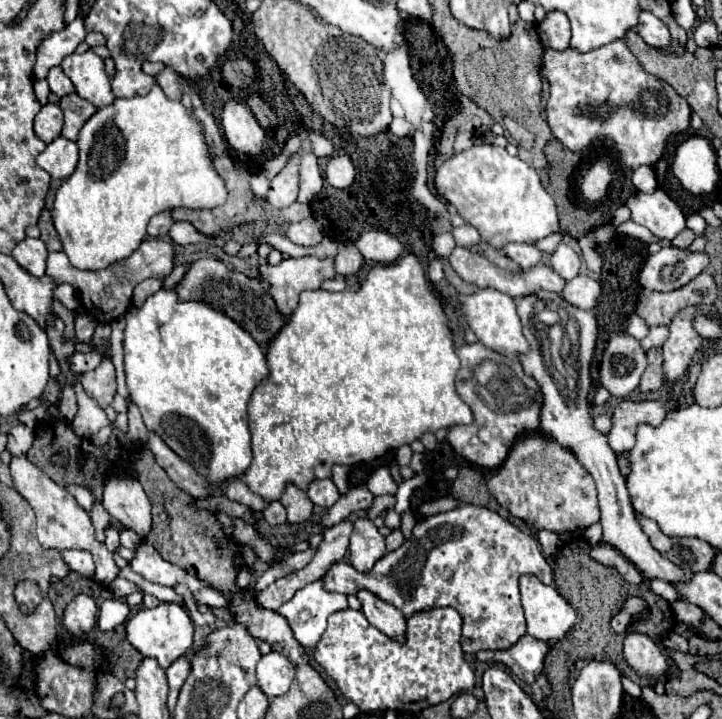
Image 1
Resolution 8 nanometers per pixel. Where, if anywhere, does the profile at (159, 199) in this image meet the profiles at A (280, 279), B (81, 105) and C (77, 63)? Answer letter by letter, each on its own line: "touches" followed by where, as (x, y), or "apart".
A: apart
B: touches (83, 125)
C: touches (107, 104)

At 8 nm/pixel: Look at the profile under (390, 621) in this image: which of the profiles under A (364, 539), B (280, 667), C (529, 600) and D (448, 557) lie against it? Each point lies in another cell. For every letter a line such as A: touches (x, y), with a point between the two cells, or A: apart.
A: apart
B: apart
C: apart
D: touches (383, 601)

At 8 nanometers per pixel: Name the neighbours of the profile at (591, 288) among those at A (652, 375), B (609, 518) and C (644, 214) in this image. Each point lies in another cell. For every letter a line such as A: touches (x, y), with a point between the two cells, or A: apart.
A: apart
B: touches (574, 305)
C: apart

